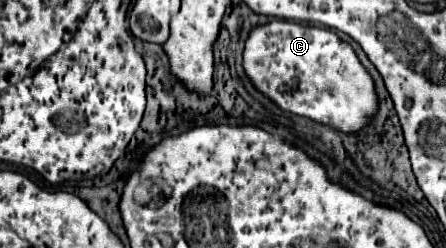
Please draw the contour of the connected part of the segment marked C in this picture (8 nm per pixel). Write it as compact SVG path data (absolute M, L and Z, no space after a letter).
M274 19L274 22L268 22L264 26L256 26L246 40L244 70L254 86L272 102L276 102L282 110L312 118L322 124L330 124L332 128L342 132L358 132L366 126L368 118L372 118L378 108L374 82L366 68L358 62L352 46L342 42L332 30L322 26L281 19Z

